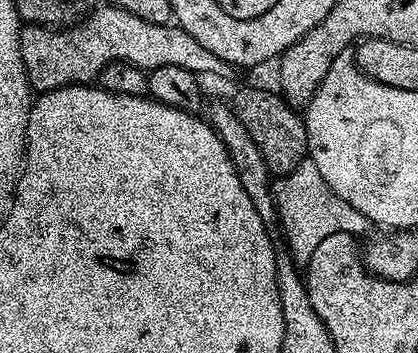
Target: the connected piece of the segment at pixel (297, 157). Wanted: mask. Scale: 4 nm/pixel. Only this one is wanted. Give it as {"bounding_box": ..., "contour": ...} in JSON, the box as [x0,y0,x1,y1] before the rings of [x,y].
{"bounding_box":[231,89,309,174],"contour":[[[241,89],[231,98],[231,104],[237,112],[237,118],[255,141],[255,147],[259,147],[270,174],[289,173],[301,160],[306,160],[309,148],[305,122],[299,116],[298,110],[286,103],[280,92],[273,90],[272,93],[269,89]]]}

